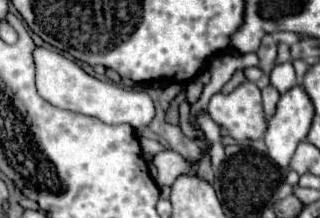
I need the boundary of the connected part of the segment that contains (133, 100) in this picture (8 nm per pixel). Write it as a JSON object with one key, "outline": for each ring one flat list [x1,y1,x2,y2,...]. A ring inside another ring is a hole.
{"outline":[[37,47,35,49,35,67,37,67,37,91,43,99,47,99,51,105,59,109,69,109,75,113,91,115,101,119,103,123,117,125,117,123,129,123,135,129,143,129,149,125,155,117,155,107,151,97,139,86,128,86,122,82,114,83,109,80,99,80,87,75,77,63,71,59]]}

